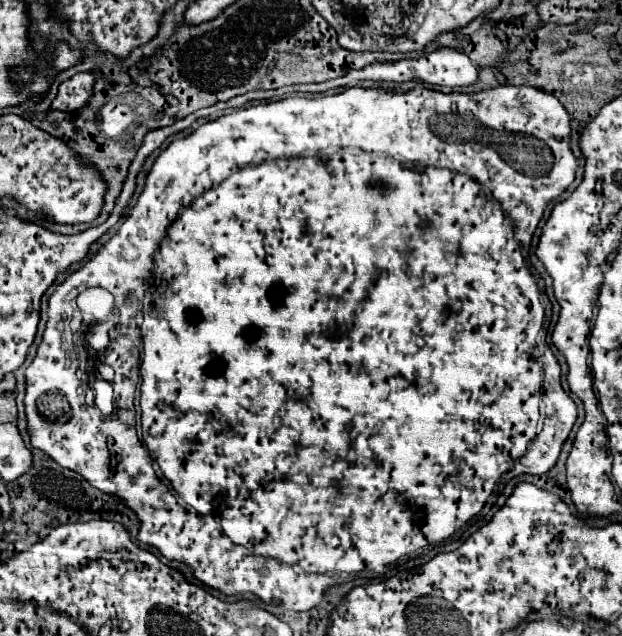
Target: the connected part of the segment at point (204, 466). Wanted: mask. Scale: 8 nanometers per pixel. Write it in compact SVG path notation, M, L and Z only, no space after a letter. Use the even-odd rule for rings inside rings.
M416 84L416 86L414 86L414 88L410 88L410 90L408 90L408 92L394 92L394 90L390 90L390 88L348 88L348 90L344 90L344 92L340 92L340 94L334 94L334 96L324 96L324 98L300 98L300 96L292 96L292 98L286 98L286 100L280 100L280 102L270 102L270 104L256 104L256 106L250 106L250 108L242 108L242 110L236 110L236 112L230 112L230 114L224 114L224 116L220 116L220 118L216 118L216 120L212 120L212 122L208 122L208 124L204 124L204 126L200 126L200 128L196 128L196 130L194 130L194 132L192 132L192 134L190 134L190 136L186 136L186 138L178 138L178 140L174 140L174 142L170 142L170 146L168 146L168 148L166 148L166 150L162 150L162 152L160 152L160 156L158 156L158 158L156 158L156 162L154 162L154 166L152 166L152 170L150 170L150 172L148 172L148 176L146 176L146 186L144 186L144 190L142 190L142 194L140 194L140 196L138 196L138 202L136 202L136 206L134 206L134 208L132 208L132 210L130 210L130 214L128 214L128 218L126 218L126 220L124 220L124 224L122 224L122 226L120 226L120 228L118 228L118 232L116 232L116 234L114 234L114 236L112 236L112 238L110 238L110 240L108 240L108 242L106 242L106 244L104 244L104 246L102 246L102 248L100 248L100 250L98 250L98 252L96 252L96 254L94 254L94 256L92 256L92 258L90 258L90 260L88 260L88 262L86 262L86 264L84 264L84 266L82 266L82 268L80 268L80 270L76 270L76 272L74 272L74 274L70 274L70 276L68 276L68 278L66 278L66 280L64 280L64 282L62 282L62 284L58 284L58 288L56 288L56 290L54 290L54 294L52 294L52 296L50 296L50 300L48 300L48 322L46 322L46 330L44 330L44 336L42 336L42 342L40 342L40 346L38 346L38 352L36 352L36 356L34 356L34 360L32 360L32 364L30 364L30 366L28 366L28 368L26 368L26 396L24 396L24 406L26 406L26 420L28 420L28 434L30 434L30 444L32 444L32 446L34 446L34 448L38 448L38 450L42 450L42 452L44 452L44 454L48 454L48 456L50 456L50 458L52 458L52 460L56 460L56 462L58 462L58 464L60 464L60 466L66 466L66 468L70 468L70 470L74 470L74 472L78 472L78 474L80 474L80 476L82 476L82 478L84 478L84 480L88 480L88 482L90 482L90 484L92 484L92 486L94 486L94 488L98 488L98 490L102 490L102 492L108 492L108 494L114 494L114 496L118 496L118 498L120 498L120 500L122 500L122 502L124 502L124 504L126 504L126 506L128 506L128 508L130 508L130 510L134 510L134 514L136 514L136 516L138 516L138 520L140 520L140 530L138 530L138 540L140 540L140 542L142 542L142 544L150 544L150 546L154 546L154 548L158 548L158 550L160 550L160 552L162 552L162 556L166 556L166 558L168 558L168 560L178 560L178 562L182 562L182 564L186 564L186 566L190 566L190 570L192 570L192 576L194 576L194 578L196 578L196 580L200 580L200 582L202 582L202 584L206 584L206 586L210 586L210 588L216 588L216 590L218 590L218 592L222 592L222 594L226 594L226 596L236 596L236 594L252 594L252 596L256 596L256 598L258 598L258 600L262 600L262 602L264 602L264 604L278 604L278 606L284 606L284 608L286 608L286 610L294 610L294 612L306 612L306 610L312 610L312 608L314 608L314 606L318 606L318 604L320 604L320 602L322 602L322 596L324 596L324 592L326 592L326 590L328 590L328 588L330 588L330 586L334 586L334 584L341 584L341 583L343 583L343 582L345 582L345 581L346 581L346 579L345 579L345 578L347 578L347 579L349 579L349 575L355 575L355 574L357 574L357 573L359 573L359 572L362 572L362 570L374 570L374 572L380 572L380 570L382 570L382 566L388 566L388 564L392 564L392 562L396 562L396 560L398 560L398 558L402 558L402 556L406 556L406 554L412 554L412 552L416 552L416 550L418 550L418 548L424 548L424 546L428 546L428 544L429 544L429 545L433 545L433 544L436 544L436 543L440 543L440 542L442 542L442 540L452 540L452 539L453 539L453 540L454 540L454 539L455 539L455 538L457 538L457 537L452 537L452 536L453 536L453 535L454 535L454 534L455 534L455 533L456 533L456 532L458 532L458 530L460 530L460 529L458 529L458 528L460 528L460 526L463 526L463 527L462 527L462 528L468 528L468 527L470 527L470 526L467 526L467 525L464 525L464 524L466 524L466 522L468 522L468 520L470 520L470 518L472 518L472 516L475 516L475 517L474 517L474 518L473 518L473 519L472 519L472 520L471 520L471 521L470 521L470 523L471 523L471 525L473 525L473 524L474 524L474 523L475 523L475 522L477 522L477 521L478 521L478 520L481 520L481 519L483 519L483 518L484 518L484 517L485 517L485 516L486 516L486 515L488 515L488 514L489 514L489 513L490 513L490 512L491 512L491 508L492 508L492 507L493 507L493 506L492 506L492 505L490 505L490 504L488 504L488 503L487 503L487 504L486 504L486 500L488 500L488 496L490 496L490 494L492 494L492 490L494 490L494 488L496 488L496 484L499 484L499 485L500 485L500 486L504 486L504 485L505 485L505 484L506 484L506 483L507 483L507 482L508 482L508 481L510 481L510 480L511 480L511 479L513 479L513 478L515 478L515 477L517 477L517 476L520 476L520 474L538 474L538 476L542 476L542 474L546 474L546 472L548 472L548 470L550 470L550 468L552 468L552 466L554 466L554 464L556 464L556 460L558 460L558 456L560 456L560 450L562 450L562 444L564 444L564 442L566 442L566 438L568 438L568 434L570 434L570 430L572 430L572 426L574 426L574 422L576 422L576 404L574 404L574 402L572 402L572 398L570 398L570 396L568 396L568 394L566 394L566 392L564 392L564 390L562 390L562 388L560 388L560 366L558 366L558 361L557 361L557 359L556 359L556 357L555 357L555 355L554 355L554 354L553 354L553 352L552 352L552 350L551 350L551 349L550 349L550 348L548 348L548 346L546 346L546 349L545 349L545 352L544 352L544 354L543 354L543 355L542 355L542 356L541 356L541 357L540 357L540 352L538 352L538 346L536 346L536 336L538 336L538 332L540 332L540 328L542 328L542 322L544 322L544 308L542 308L542 304L540 304L540 290L538 290L538 286L536 286L536 280L534 280L534 276L532 276L532 274L530 274L530 270L528 270L528 266L526 266L526 262L524 262L524 258L522 258L522 254L520 254L520 246L518 246L518 242L520 242L520 244L522 244L522 246L524 246L524 248L530 248L530 240L532 240L532 234L534 234L534 230L536 230L536 226L538 226L538 222L540 222L540 218L542 218L542 214L544 214L544 208L546 208L546 204L548 204L548 202L550 202L550 200L554 200L554 198L558 198L558 196L560 196L560 194L562 194L562 192L564 192L564 190L566 190L566 188L568 188L568 186L570 186L570 184L572 184L572 182L574 182L574 172L576 172L576 166L578 166L578 162L576 162L576 158L574 158L574 154L572 154L572 150L570 150L570 116L568 116L568 112L566 112L566 110L564 110L564 106L562 106L562 104L560 104L560 102L558 102L558 100L556 100L556 98L554 98L554 96L552 96L552 94L548 94L548 92L544 92L544 90L538 90L538 88L534 88L534 86L512 86L512 84L506 84L506 86L498 86L498 88L492 88L492 90L480 90L480 92L472 92L472 94L464 94L464 92L448 92L448 94L444 94L444 92L436 92L436 90L432 90L432 88L426 88L426 86L424 86L424 84ZM458 142L480 142L480 144L482 144L482 146L484 146L484 148L458 148ZM154 252L156 252L156 296L152 296L152 284L150 284L150 286L148 286L148 290L146 290L146 278L148 278L148 274L150 274L150 268L152 268L152 254L154 254ZM90 286L102 286L102 288L106 288L106 290L108 290L108 292L110 292L110 294L112 294L112 296L116 296L116 304L118 304L118 308L120 308L120 316L128 316L128 320L132 320L132 324L136 324L136 322L134 322L134 312L136 312L136 308L138 308L138 304L140 304L140 300L142 300L142 298L144 298L144 302L142 302L142 304L144 304L144 308L142 308L142 316L144 316L144 320L142 320L142 326L140 326L140 332L142 332L142 344L144 344L144 350L142 350L142 364L140 364L140 378L142 378L142 386L140 386L140 410L142 410L142 436L144 436L144 444L146 444L146 448L148 448L148 450L146 450L146 448L144 448L144 444L142 444L142 442L140 442L140 440L138 440L138 442L134 442L134 444L130 444L130 446L120 446L120 448L122 448L122 452L116 452L116 458L114 458L114 466L112 466L112 464L110 464L110 450L108 450L108 436L106 436L106 418L102 418L102 416L94 416L94 410L88 410L88 408L78 408L78 409L75 409L75 410L74 410L74 408L73 408L73 406L72 406L72 416L71 416L71 417L70 417L70 419L69 419L69 420L68 420L68 421L67 421L67 422L65 422L65 423L61 423L61 422L60 422L60 421L53 421L53 422L48 422L48 420L44 420L44 418L42 418L42 416L40 416L40 414L38 414L38 410L36 410L36 400L38 400L38 396L40 396L40 394L46 394L46 392L50 392L50 390L54 390L54 386L58 386L58 388L60 388L60 386L64 386L64 371L77 371L77 368L78 368L78 360L77 360L77 358L76 358L76 352L74 352L74 346L72 346L72 334L68 334L68 332L66 332L66 318L72 318L72 314L74 314L74 310L77 310L77 309L78 309L78 306L77 306L77 303L76 303L76 298L77 298L77 296L78 296L78 294L80 294L80 292L82 292L82 290L86 290L86 288L90 288ZM152 460L156 460L156 464L158 464L158 468L160 468L160 470L162 470L162 476L164 476L164 478L166 478L166 480L168 480L168 482L170 482L170 484L172 484L172 490L174 490L174 492L176 492L176 494L178 494L178 496L180 496L180 498L182 498L182 500L184 500L184 504L188 504L188 506L192 506L192 508L196 508L196 510L192 510L192 508L186 508L186 506L182 506L182 504L180 504L180 502L178 502L178 498L176 498L176 494L174 494L174 492L172 492L172 490L170 490L170 488L166 488L166 486L164 486L164 484L162 484L162 480L158 480L158 476L156 476L156 472L154 472L154 468L152 468Z

